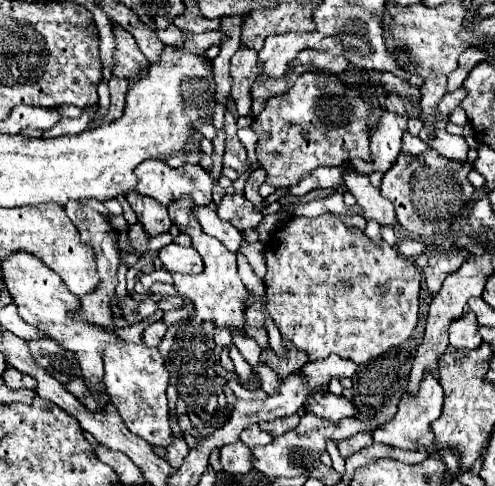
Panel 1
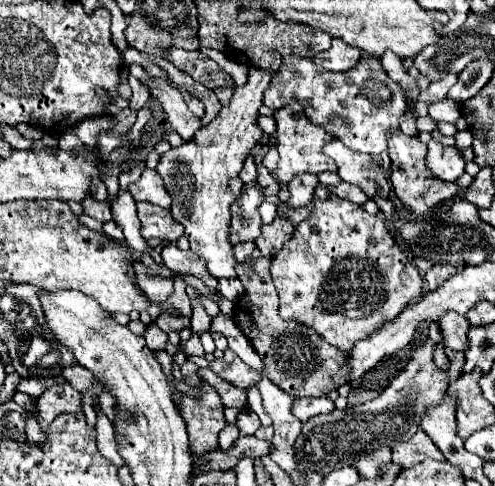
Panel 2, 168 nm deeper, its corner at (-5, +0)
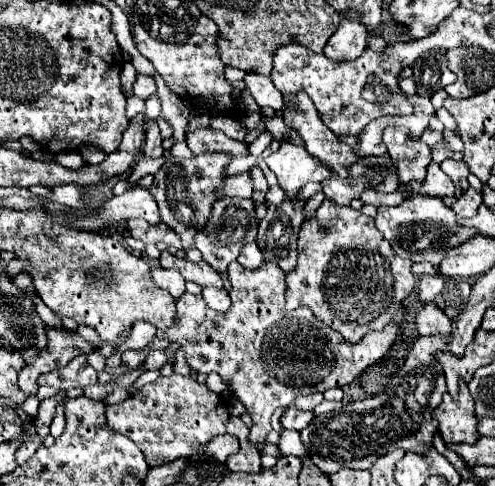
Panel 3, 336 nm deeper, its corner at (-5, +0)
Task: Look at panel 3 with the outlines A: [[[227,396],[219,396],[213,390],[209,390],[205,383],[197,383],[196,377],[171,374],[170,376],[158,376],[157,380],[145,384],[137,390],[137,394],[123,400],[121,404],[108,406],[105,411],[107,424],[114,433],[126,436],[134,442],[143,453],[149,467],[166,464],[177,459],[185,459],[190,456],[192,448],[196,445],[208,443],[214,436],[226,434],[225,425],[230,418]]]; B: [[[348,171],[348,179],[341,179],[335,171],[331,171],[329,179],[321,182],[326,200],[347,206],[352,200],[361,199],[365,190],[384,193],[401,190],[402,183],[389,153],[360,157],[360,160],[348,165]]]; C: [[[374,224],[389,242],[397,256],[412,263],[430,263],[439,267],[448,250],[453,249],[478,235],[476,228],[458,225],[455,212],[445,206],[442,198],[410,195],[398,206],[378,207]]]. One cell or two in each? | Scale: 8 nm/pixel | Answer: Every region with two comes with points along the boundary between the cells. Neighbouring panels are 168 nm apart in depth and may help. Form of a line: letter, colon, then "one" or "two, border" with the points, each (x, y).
A: one
B: one
C: one

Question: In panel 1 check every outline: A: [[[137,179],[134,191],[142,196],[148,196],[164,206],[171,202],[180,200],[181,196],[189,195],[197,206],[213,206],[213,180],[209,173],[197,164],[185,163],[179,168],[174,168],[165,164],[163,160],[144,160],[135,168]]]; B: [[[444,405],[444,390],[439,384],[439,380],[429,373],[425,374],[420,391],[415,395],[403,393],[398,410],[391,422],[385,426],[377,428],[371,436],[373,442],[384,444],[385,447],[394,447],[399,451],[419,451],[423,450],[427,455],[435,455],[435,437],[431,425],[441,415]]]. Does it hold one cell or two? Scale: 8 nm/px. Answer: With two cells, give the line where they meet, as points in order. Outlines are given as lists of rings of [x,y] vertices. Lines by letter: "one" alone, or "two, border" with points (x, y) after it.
A: one
B: one

